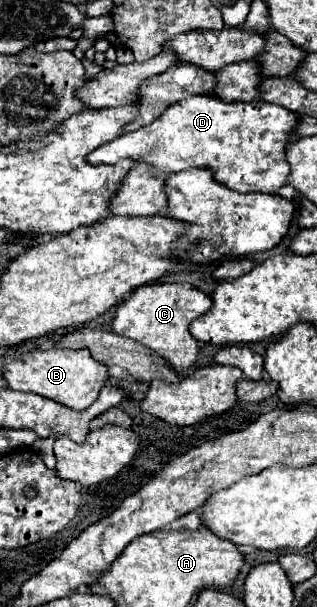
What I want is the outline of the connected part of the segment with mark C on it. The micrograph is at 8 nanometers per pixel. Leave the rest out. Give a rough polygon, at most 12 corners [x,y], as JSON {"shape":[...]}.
{"shape":[[147,284],[111,330],[177,372],[197,360],[189,322],[211,308],[191,284]]}

